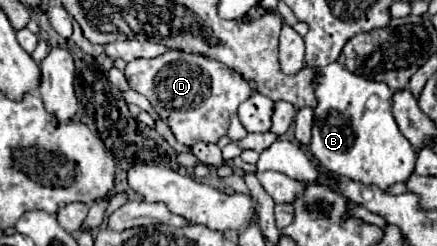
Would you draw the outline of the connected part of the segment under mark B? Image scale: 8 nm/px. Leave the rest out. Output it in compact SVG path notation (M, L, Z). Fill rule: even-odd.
M339 62L315 66L313 72L317 106L313 110L313 138L309 148L319 164L333 174L359 180L363 184L375 184L381 190L387 190L397 182L405 182L415 170L417 154L397 128L391 114L393 96L387 84L355 76ZM373 96L375 104L367 104Z

